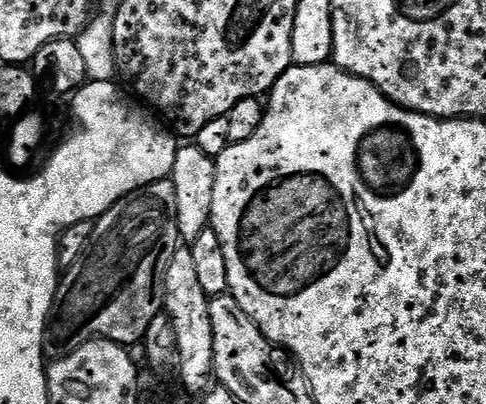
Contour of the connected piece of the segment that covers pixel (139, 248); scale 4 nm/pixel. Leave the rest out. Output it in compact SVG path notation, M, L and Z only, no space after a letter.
M171 179L156 180L134 190L92 225L90 242L82 250L74 266L63 269L56 286L56 297L48 325L44 331L44 354L49 361L60 360L88 340L109 340L125 346L139 345L154 318L164 307L164 275L170 258L181 243L176 217L176 199Z

